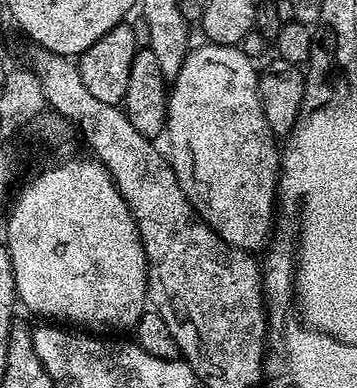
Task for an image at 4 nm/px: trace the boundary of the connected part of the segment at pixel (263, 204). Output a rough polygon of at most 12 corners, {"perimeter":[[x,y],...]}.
{"perimeter":[[239,46],[188,53],[169,161],[238,250],[275,221],[281,150]]}

